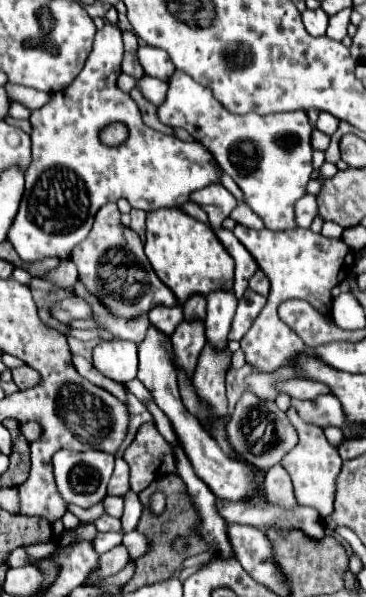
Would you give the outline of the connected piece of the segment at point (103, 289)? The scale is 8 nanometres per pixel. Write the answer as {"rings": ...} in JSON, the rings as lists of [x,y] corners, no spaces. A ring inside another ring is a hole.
{"rings":[[[107,203],[99,209],[89,237],[73,249],[71,261],[77,265],[78,277],[81,277],[85,287],[93,295],[103,299],[117,317],[129,319],[143,311],[149,311],[159,303],[177,303],[173,291],[165,287],[165,283],[153,271],[149,259],[143,253],[143,243],[137,233],[121,223],[121,213],[117,211],[115,203]]]}

